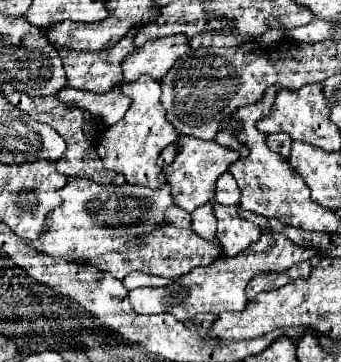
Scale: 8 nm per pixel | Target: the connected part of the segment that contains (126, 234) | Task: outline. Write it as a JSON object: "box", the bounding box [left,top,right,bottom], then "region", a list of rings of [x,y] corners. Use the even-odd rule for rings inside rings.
{"box":[31,177,173,259],"region":[[[69,177],[67,185],[59,191],[63,203],[49,213],[49,229],[31,245],[53,257],[93,259],[109,251],[125,251],[131,241],[143,233],[151,233],[165,225],[165,211],[173,205],[171,187],[165,183],[161,189],[149,189],[123,183],[121,187],[97,185],[91,179]]]}

